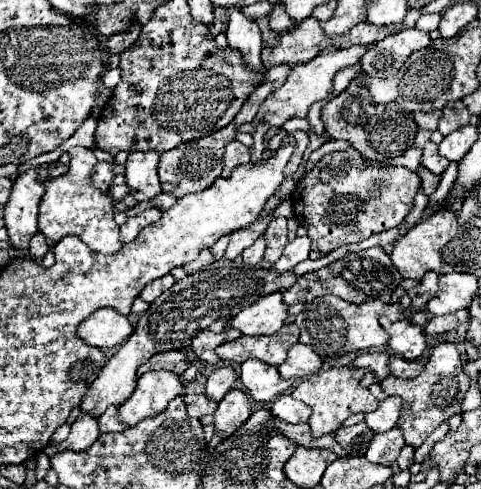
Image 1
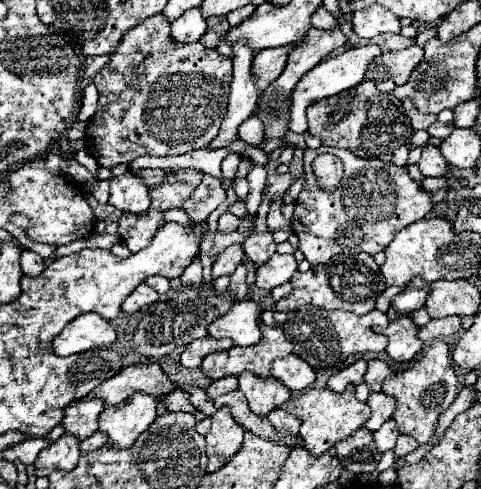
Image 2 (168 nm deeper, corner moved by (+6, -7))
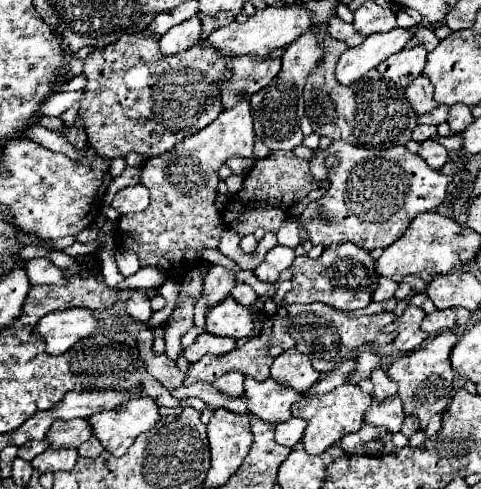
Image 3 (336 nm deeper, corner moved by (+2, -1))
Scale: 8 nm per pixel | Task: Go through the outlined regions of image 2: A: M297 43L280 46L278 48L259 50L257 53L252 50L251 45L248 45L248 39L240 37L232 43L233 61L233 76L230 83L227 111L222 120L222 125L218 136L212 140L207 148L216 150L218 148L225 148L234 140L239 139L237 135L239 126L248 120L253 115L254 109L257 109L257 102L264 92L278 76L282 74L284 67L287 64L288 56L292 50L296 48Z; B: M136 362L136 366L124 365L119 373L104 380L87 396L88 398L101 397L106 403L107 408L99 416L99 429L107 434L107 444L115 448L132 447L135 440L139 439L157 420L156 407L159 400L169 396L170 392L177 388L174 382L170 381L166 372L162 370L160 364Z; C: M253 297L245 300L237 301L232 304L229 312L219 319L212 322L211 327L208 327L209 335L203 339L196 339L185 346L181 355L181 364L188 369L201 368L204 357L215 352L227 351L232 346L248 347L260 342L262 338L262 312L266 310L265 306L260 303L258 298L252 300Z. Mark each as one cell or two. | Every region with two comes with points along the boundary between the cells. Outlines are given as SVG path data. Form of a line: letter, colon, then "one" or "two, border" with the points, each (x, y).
A: two, border (255, 53), (254, 59), (251, 62), (251, 71), (255, 76), (255, 83), (260, 92)
B: two, border (160, 399), (147, 392), (134, 391), (122, 401), (107, 407)
C: two, border (208, 335), (217, 338), (229, 338), (235, 345)

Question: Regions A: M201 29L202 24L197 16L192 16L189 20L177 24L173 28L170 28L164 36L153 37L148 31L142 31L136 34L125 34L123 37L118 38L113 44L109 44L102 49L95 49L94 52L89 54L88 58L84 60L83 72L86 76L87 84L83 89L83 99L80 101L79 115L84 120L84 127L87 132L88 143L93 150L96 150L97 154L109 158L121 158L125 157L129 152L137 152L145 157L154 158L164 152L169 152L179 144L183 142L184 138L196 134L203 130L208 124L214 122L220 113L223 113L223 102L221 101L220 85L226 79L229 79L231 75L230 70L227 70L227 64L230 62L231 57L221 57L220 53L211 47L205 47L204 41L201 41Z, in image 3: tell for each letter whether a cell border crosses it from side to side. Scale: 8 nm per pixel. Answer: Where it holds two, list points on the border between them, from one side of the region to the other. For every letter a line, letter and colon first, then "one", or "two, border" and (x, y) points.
A: two, border (159, 39), (159, 50), (165, 55), (187, 50), (200, 40)

